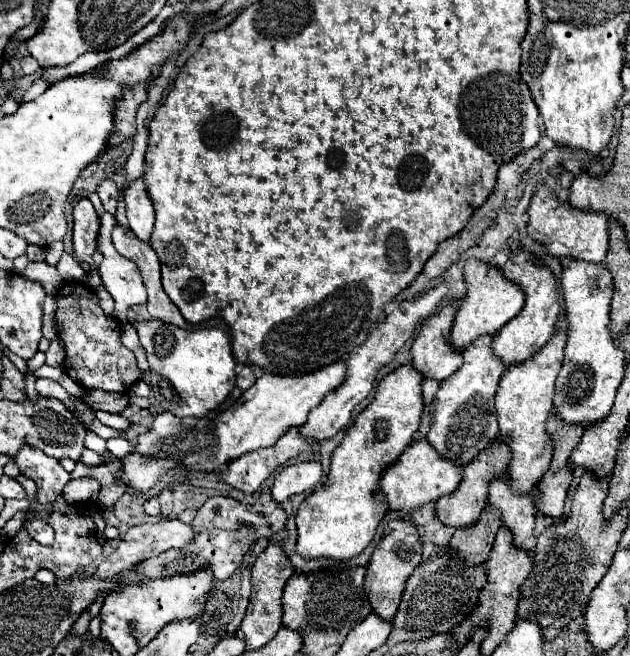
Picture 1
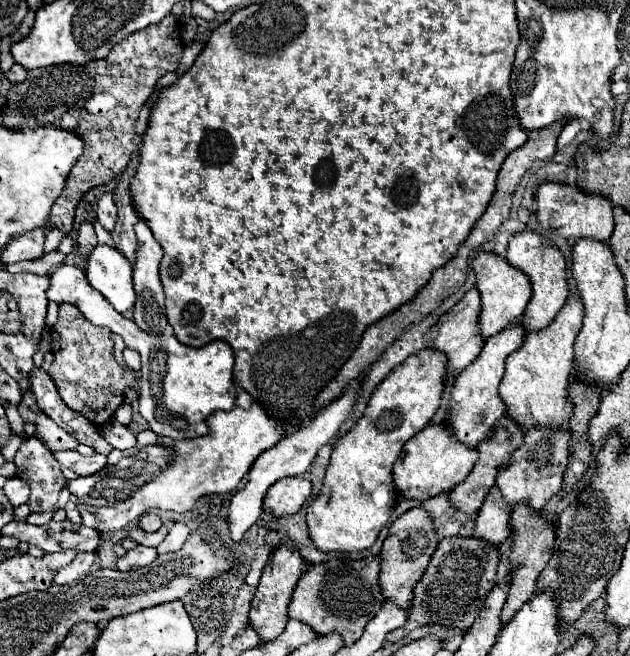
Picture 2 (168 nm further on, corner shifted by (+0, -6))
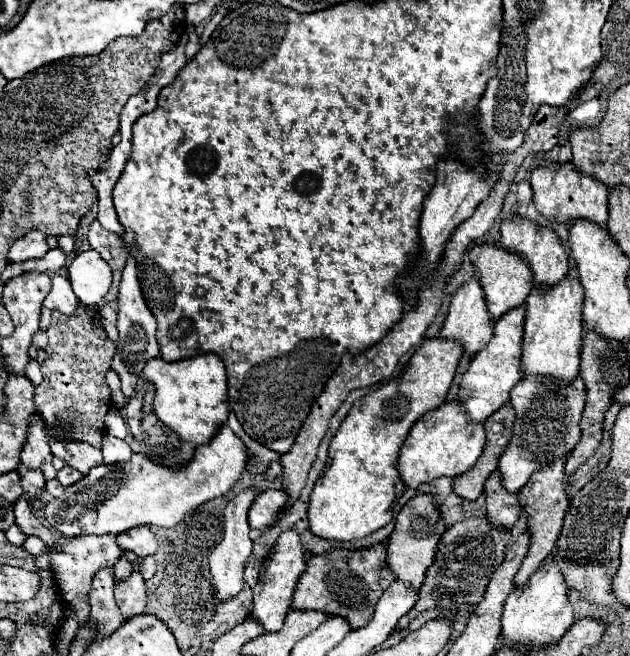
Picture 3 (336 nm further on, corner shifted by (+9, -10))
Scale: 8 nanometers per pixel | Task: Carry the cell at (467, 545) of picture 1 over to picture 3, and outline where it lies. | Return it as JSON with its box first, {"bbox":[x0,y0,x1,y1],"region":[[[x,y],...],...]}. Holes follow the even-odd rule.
{"bbox":[485,470,521,530],"region":[[[497,470],[485,482],[485,508],[489,522],[505,530],[511,530],[521,514],[519,496],[511,492],[503,492]]]}

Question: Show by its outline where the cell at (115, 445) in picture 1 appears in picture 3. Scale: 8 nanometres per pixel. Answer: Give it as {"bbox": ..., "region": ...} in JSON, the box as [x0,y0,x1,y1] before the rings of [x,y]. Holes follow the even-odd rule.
{"bbox":[57,468,83,486],"region":[[[61,468],[57,472],[57,480],[63,484],[63,486],[69,486],[69,484],[75,484],[79,478],[83,478],[81,472],[75,472],[75,468]]]}

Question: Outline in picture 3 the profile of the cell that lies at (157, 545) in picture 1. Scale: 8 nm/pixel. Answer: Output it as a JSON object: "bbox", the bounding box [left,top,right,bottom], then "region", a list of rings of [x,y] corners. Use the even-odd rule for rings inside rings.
{"bbox":[114,570,147,620],"region":[[[131,570],[129,578],[119,580],[114,587],[114,597],[125,620],[135,614],[143,614],[147,604],[147,594],[145,594],[145,580],[141,572]]]}

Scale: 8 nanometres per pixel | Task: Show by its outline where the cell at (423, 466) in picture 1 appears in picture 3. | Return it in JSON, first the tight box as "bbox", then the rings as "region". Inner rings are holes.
{"bbox":[397,402,485,488],"region":[[[445,402],[439,408],[427,412],[411,428],[407,440],[399,450],[397,470],[407,488],[419,488],[421,484],[431,484],[441,476],[461,476],[471,466],[475,466],[485,446],[485,430],[481,424],[471,424],[457,402]]]}

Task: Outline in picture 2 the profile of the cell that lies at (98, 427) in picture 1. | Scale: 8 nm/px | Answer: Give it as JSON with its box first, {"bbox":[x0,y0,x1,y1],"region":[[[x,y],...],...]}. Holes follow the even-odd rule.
{"bbox":[18,392,76,452],"region":[[[24,392],[24,400],[18,406],[20,416],[26,422],[34,422],[36,430],[34,430],[34,438],[38,438],[50,452],[62,452],[62,450],[76,450],[76,442],[72,440],[72,436],[68,436],[68,432],[64,432],[58,426],[52,426],[52,420],[44,418],[40,410],[28,410],[28,406],[36,406],[36,400],[32,396],[32,392]]]}

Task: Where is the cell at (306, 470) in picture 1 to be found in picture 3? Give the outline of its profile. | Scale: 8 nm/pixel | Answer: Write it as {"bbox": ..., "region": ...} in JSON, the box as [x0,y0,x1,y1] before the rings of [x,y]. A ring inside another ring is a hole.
{"bbox":[249,490,289,530],"region":[[[265,490],[261,492],[249,508],[249,526],[253,530],[265,530],[277,522],[277,516],[285,510],[289,502],[287,492],[283,490]]]}

